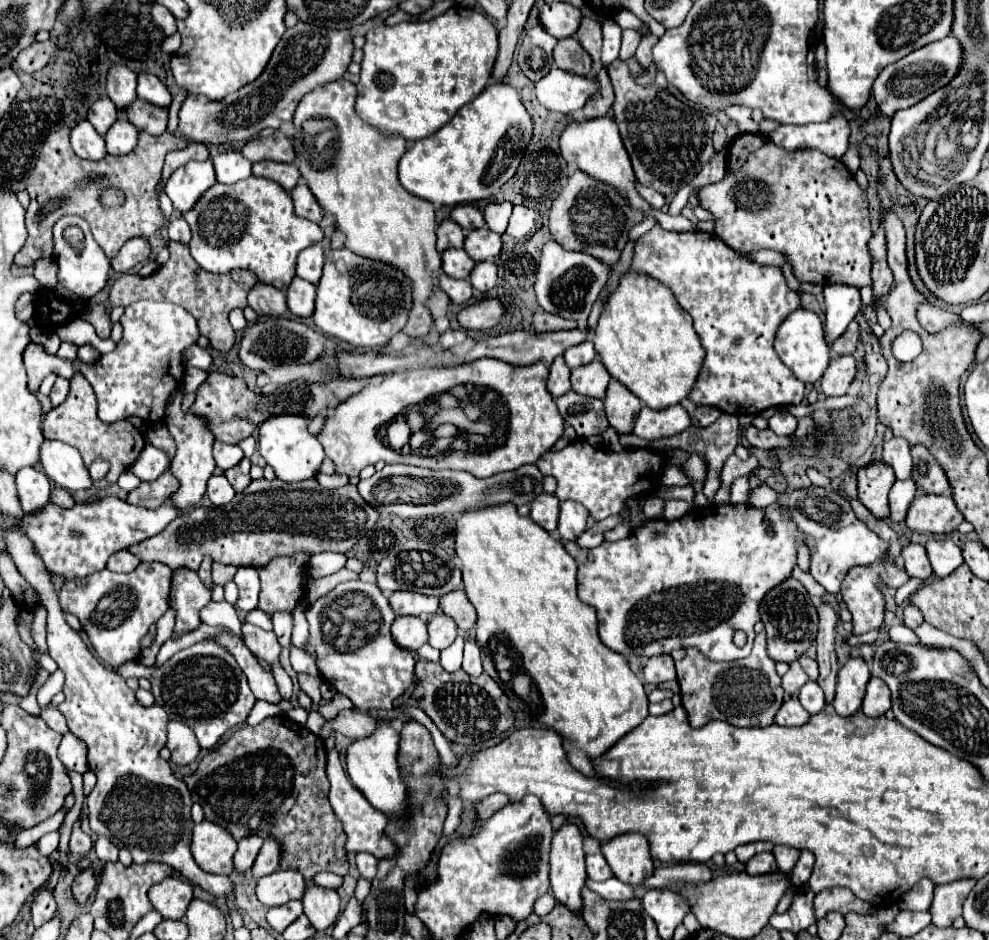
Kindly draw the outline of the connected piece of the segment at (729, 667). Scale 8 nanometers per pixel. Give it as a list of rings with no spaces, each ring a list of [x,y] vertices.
[[[758,633],[754,649],[746,659],[716,663],[704,657],[698,649],[686,649],[686,657],[676,661],[682,707],[688,713],[692,727],[702,727],[714,719],[728,721],[734,727],[768,727],[784,701],[780,675],[774,669],[776,661],[766,653],[766,633]]]

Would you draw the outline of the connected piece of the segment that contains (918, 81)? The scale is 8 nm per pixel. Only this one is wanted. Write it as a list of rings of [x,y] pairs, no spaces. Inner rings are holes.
[[[948,35],[922,49],[916,49],[902,61],[888,65],[878,75],[872,87],[872,95],[878,103],[878,109],[882,111],[882,115],[894,115],[900,109],[908,109],[914,103],[926,99],[930,93],[946,87],[958,75],[958,71],[962,69],[962,59],[964,59],[964,49],[960,41],[954,35]]]

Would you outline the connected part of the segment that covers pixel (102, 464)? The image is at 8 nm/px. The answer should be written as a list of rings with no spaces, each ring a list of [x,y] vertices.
[[[98,457],[90,467],[90,475],[92,475],[92,479],[94,481],[100,481],[100,479],[104,479],[106,475],[108,475],[108,469],[110,469],[110,463],[108,461],[104,461],[102,457]]]

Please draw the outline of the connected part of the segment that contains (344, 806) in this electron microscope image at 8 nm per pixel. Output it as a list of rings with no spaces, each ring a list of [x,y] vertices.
[[[328,751],[326,775],[328,775],[328,781],[330,781],[330,795],[328,797],[330,797],[330,803],[332,803],[332,809],[344,825],[344,833],[348,835],[346,851],[348,853],[366,851],[366,853],[372,853],[376,859],[392,857],[396,853],[396,847],[390,845],[390,839],[384,835],[384,827],[388,823],[388,817],[384,817],[384,813],[374,811],[374,807],[366,801],[366,797],[362,797],[362,793],[352,785],[352,781],[346,777],[346,773],[342,769],[340,755],[336,751]]]

